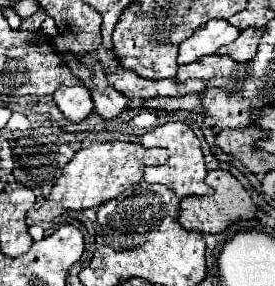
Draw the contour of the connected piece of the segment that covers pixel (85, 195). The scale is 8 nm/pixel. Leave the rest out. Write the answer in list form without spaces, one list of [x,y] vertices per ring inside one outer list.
[[[105,141],[83,147],[75,153],[75,157],[63,167],[61,177],[51,189],[49,199],[59,201],[63,209],[79,211],[87,207],[97,207],[117,195],[121,195],[129,185],[135,185],[143,177],[143,169],[147,165],[163,165],[167,161],[167,151],[161,147],[145,149],[139,143],[127,141]]]

